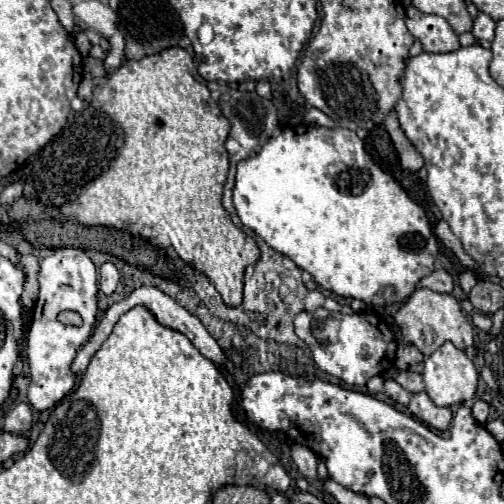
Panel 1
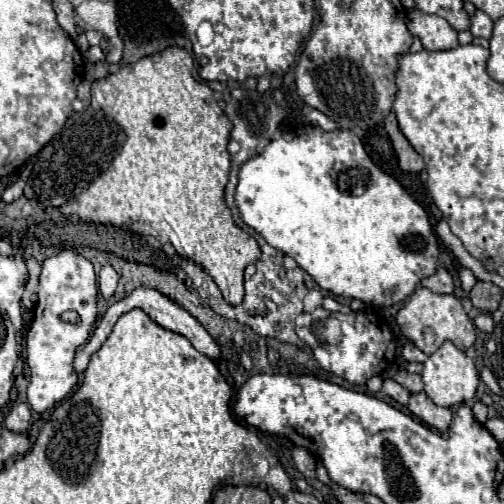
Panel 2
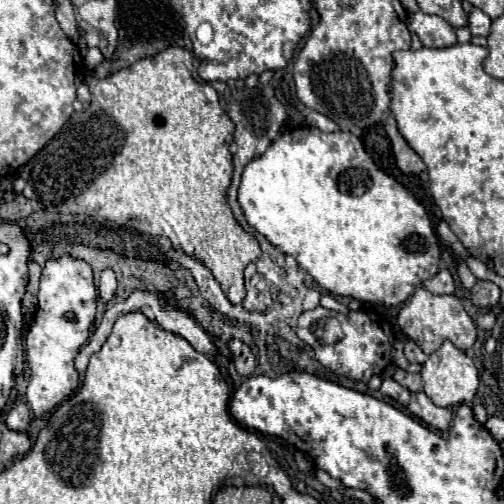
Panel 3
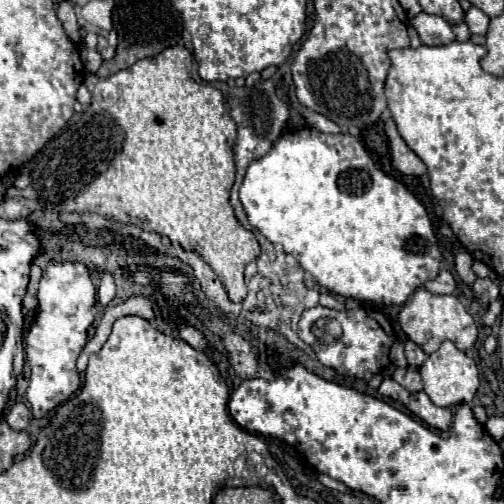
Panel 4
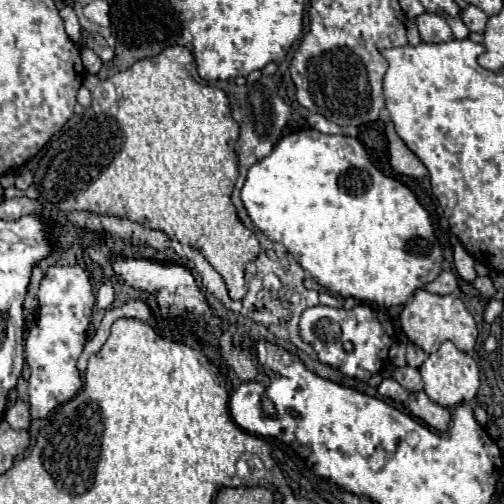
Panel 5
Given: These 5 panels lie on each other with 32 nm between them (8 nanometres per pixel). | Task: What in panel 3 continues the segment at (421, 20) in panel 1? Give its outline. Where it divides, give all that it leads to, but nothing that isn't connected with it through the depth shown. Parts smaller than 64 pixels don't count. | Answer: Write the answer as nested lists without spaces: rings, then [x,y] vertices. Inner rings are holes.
[[[414,12],[408,16],[408,30],[418,34],[424,48],[448,48],[458,44],[456,30],[440,16]]]

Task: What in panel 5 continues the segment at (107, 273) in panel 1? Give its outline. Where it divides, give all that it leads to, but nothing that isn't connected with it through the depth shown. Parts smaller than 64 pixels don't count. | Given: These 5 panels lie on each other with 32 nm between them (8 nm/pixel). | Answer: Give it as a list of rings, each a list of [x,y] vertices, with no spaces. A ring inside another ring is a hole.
[[[103,281],[96,296],[96,307],[106,310],[112,306],[115,299],[115,291],[109,281]]]

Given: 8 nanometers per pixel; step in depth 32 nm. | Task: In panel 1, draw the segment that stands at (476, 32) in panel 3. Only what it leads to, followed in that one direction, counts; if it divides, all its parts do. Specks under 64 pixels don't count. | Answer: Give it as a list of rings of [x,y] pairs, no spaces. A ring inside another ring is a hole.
[[[478,14],[478,18],[474,20],[474,28],[472,28],[472,34],[478,38],[478,40],[488,40],[492,42],[494,40],[494,30],[496,30],[496,22],[488,16],[488,14]]]

